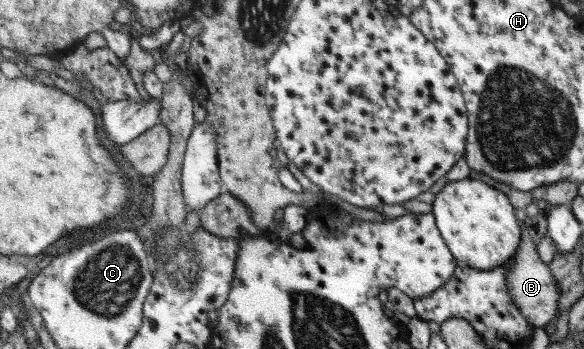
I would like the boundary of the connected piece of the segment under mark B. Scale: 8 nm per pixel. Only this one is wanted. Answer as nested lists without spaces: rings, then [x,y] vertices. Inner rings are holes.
[[[523,222],[519,227],[519,244],[516,247],[513,262],[510,263],[510,269],[506,273],[506,288],[509,291],[510,298],[514,300],[514,304],[518,306],[518,310],[522,312],[522,316],[534,324],[534,327],[543,328],[549,319],[557,313],[556,303],[559,296],[558,284],[552,278],[548,263],[541,261],[537,255],[537,250],[529,238]]]

